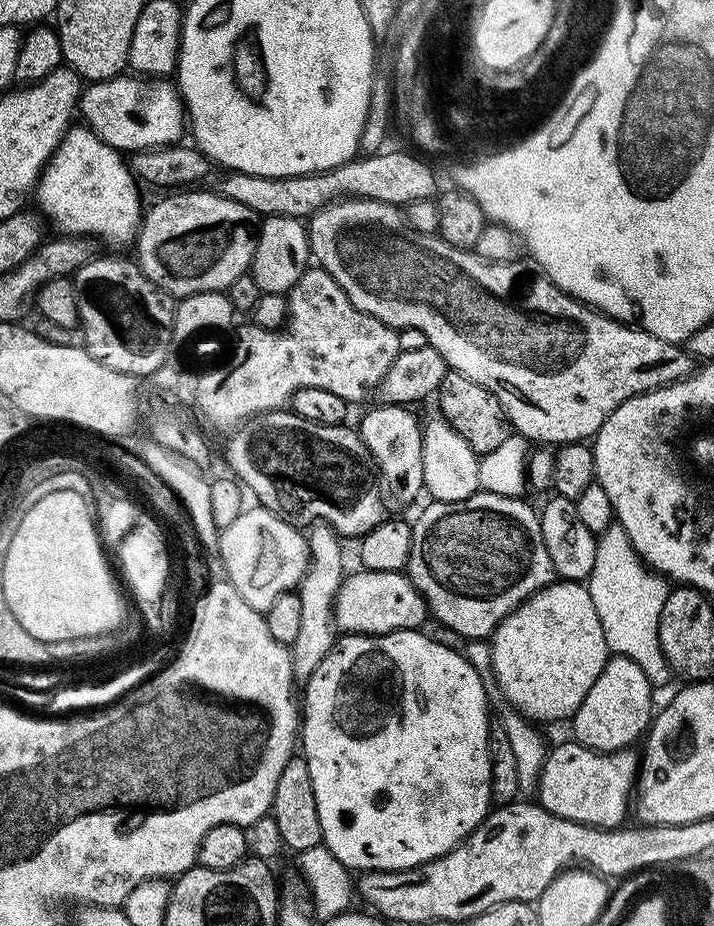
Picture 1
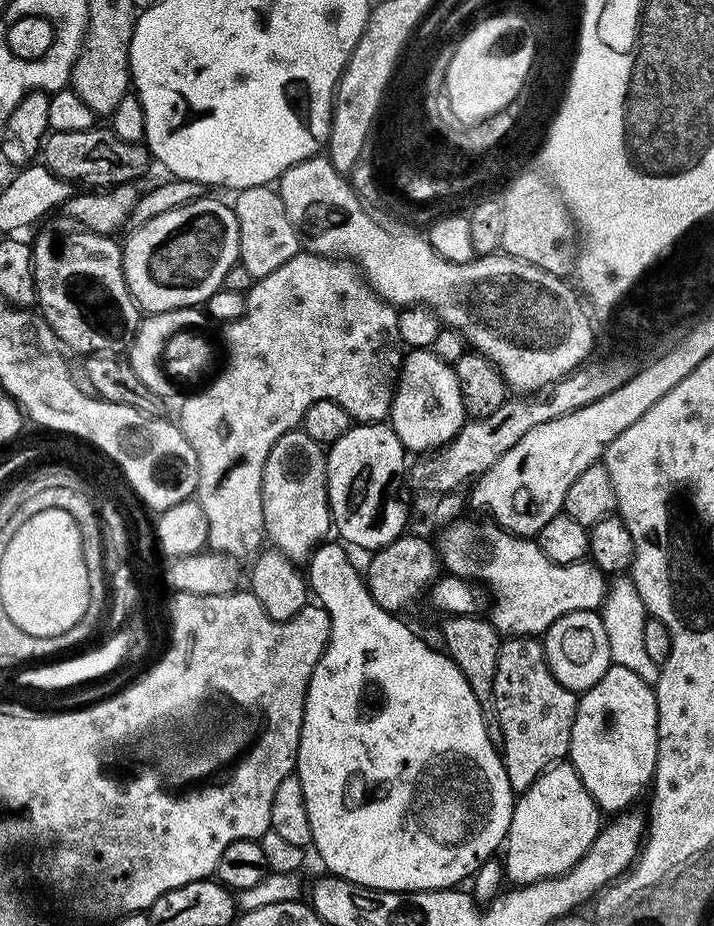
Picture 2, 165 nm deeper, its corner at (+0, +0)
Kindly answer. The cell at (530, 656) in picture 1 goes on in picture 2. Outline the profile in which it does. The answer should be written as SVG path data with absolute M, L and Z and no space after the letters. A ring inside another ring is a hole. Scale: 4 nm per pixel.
M599 611L571 612L548 627L543 633L544 659L552 676L563 688L583 694L598 683L613 665L610 642L606 638L604 617Z

